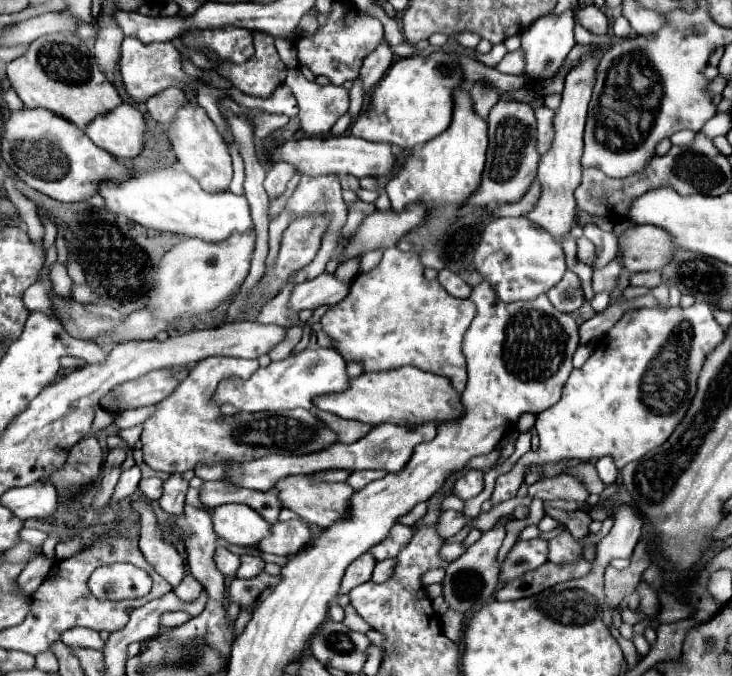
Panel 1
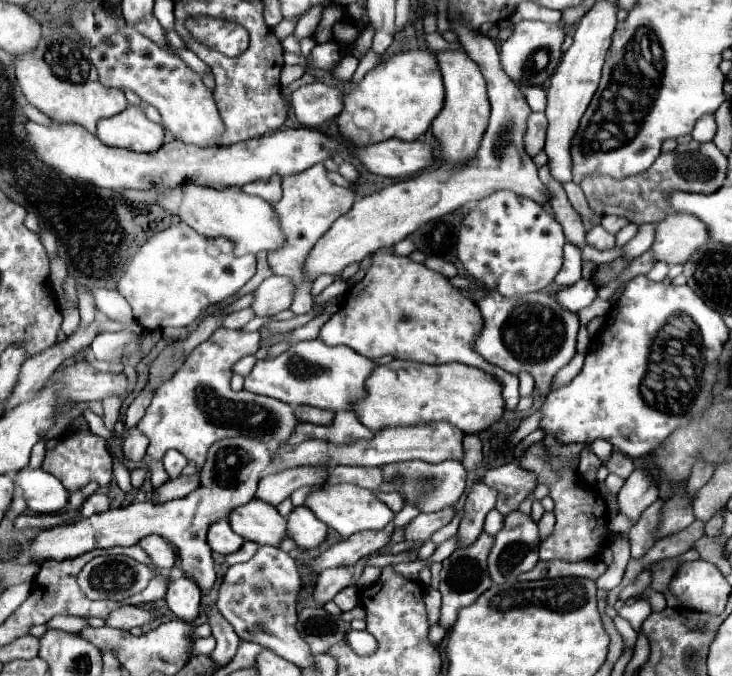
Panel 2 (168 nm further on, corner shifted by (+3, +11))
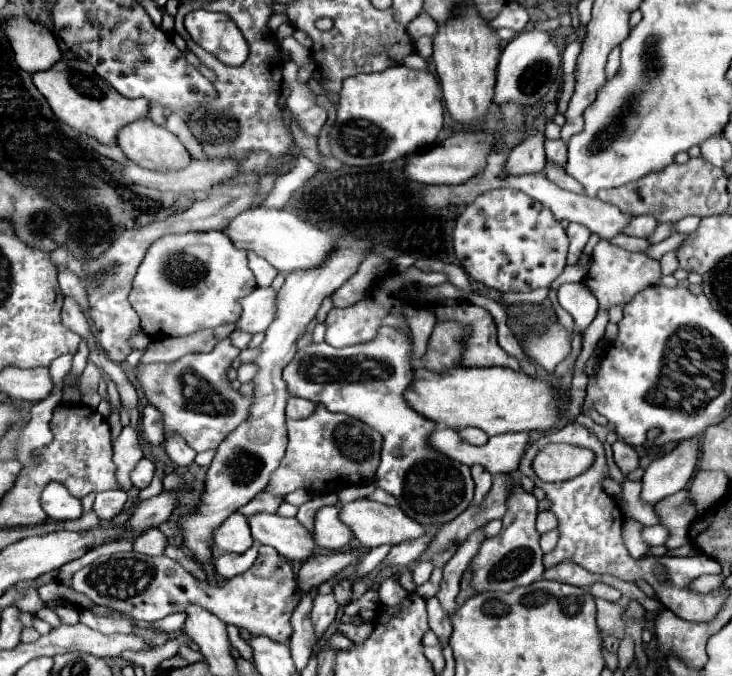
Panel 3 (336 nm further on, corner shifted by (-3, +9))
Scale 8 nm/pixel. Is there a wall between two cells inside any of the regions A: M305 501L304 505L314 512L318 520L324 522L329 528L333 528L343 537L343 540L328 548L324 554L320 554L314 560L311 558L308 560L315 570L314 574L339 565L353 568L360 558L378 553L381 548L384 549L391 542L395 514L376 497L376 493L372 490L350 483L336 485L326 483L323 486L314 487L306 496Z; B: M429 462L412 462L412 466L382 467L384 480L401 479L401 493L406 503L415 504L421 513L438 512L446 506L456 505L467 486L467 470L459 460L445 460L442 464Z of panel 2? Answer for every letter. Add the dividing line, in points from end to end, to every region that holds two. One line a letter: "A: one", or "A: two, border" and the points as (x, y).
A: two, border (392, 521), (389, 521), (379, 529), (356, 531), (343, 539)
B: one

